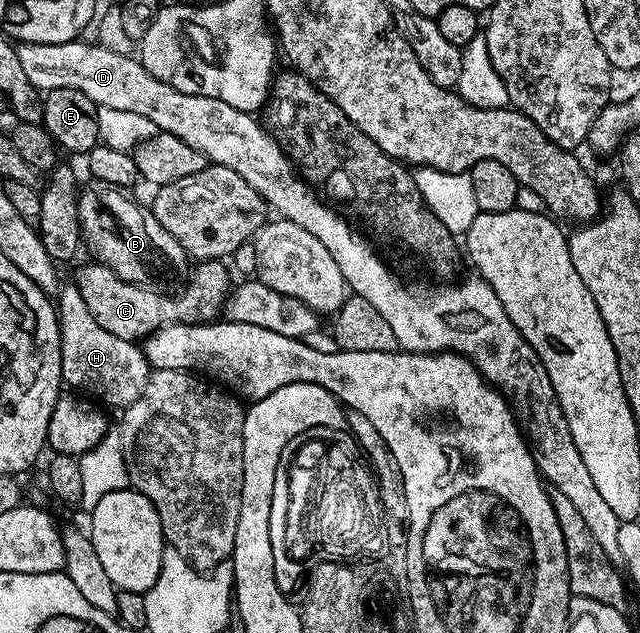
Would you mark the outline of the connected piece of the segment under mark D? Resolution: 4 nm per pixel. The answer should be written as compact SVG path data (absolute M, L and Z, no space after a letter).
M75 40L64 44L17 43L16 49L20 56L20 64L24 67L28 80L40 92L56 88L76 88L84 92L84 96L88 96L88 100L92 100L99 107L132 112L152 120L152 124L156 124L159 132L180 136L184 144L192 144L196 152L204 152L204 156L213 165L232 168L232 172L239 174L248 184L252 184L252 188L256 188L256 192L260 192L260 196L266 199L267 207L273 213L275 210L275 215L286 218L292 224L300 224L300 228L312 232L312 236L316 236L316 240L320 240L320 244L324 244L324 248L332 252L332 260L340 264L340 272L344 272L347 287L364 300L368 300L380 312L380 316L388 320L398 341L398 349L406 351L407 354L441 354L443 352L460 354L482 373L483 378L491 386L508 396L515 418L524 427L524 437L534 455L539 474L553 489L564 492L564 496L568 496L569 502L579 510L584 524L588 524L588 532L592 532L594 539L600 543L600 548L608 552L608 558L615 564L621 563L619 533L623 522L601 498L596 483L592 480L592 475L588 473L584 459L580 456L580 448L576 448L576 440L572 440L572 432L562 411L562 403L558 401L556 392L552 388L552 380L548 380L546 363L540 360L540 356L536 356L532 344L524 340L516 324L512 324L506 306L500 304L497 290L493 290L481 276L466 278L463 282L452 283L451 286L414 287L401 282L386 267L385 260L374 251L373 244L360 231L353 230L333 210L335 209L333 205L323 201L320 194L320 199L318 199L318 194L314 191L317 189L302 177L294 163L291 162L290 155L270 135L265 125L259 119L258 122L254 119L257 117L253 113L232 108L232 104L224 104L224 100L212 100L212 96L192 96L188 92L180 92L180 88L172 88L172 84L164 84L164 80L152 76L152 72L148 72L148 68L144 68L144 64L137 57L129 58L128 55L121 54L118 50L109 50L106 46L93 46L90 42L82 41Z

